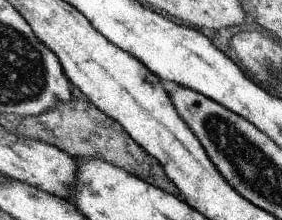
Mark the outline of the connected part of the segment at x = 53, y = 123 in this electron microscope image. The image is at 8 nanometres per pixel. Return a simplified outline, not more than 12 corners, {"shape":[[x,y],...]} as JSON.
{"shape":[[88,99],[24,118],[18,135],[104,160],[181,197],[162,164]]}

